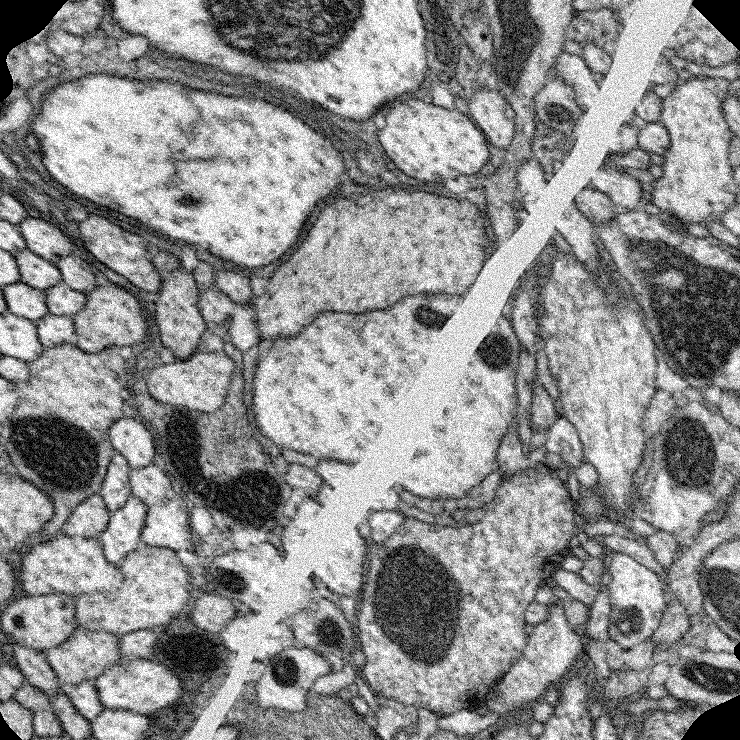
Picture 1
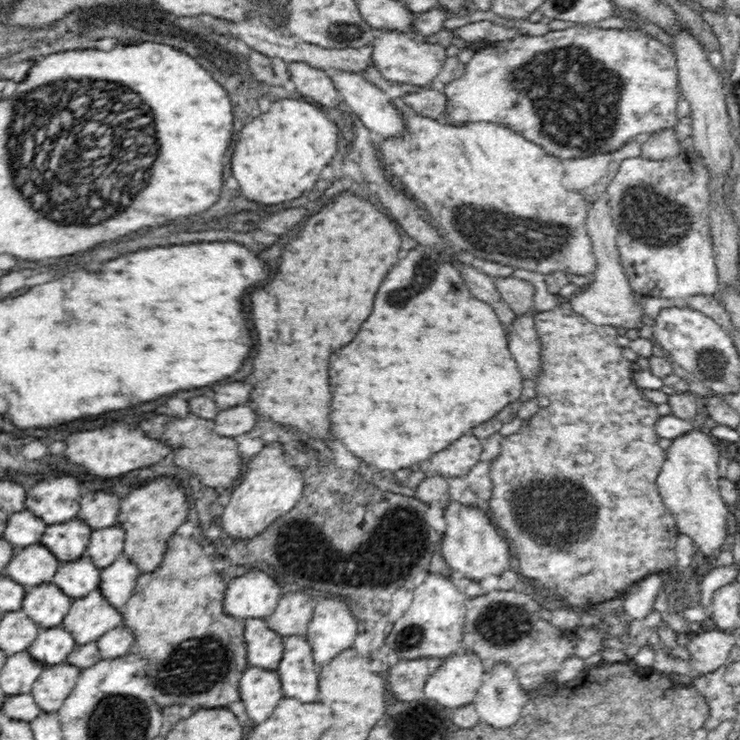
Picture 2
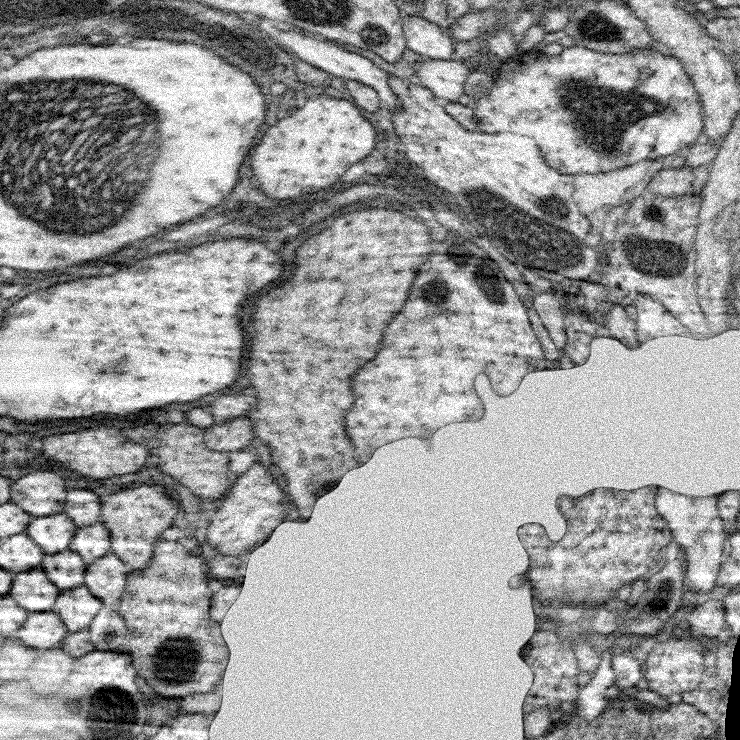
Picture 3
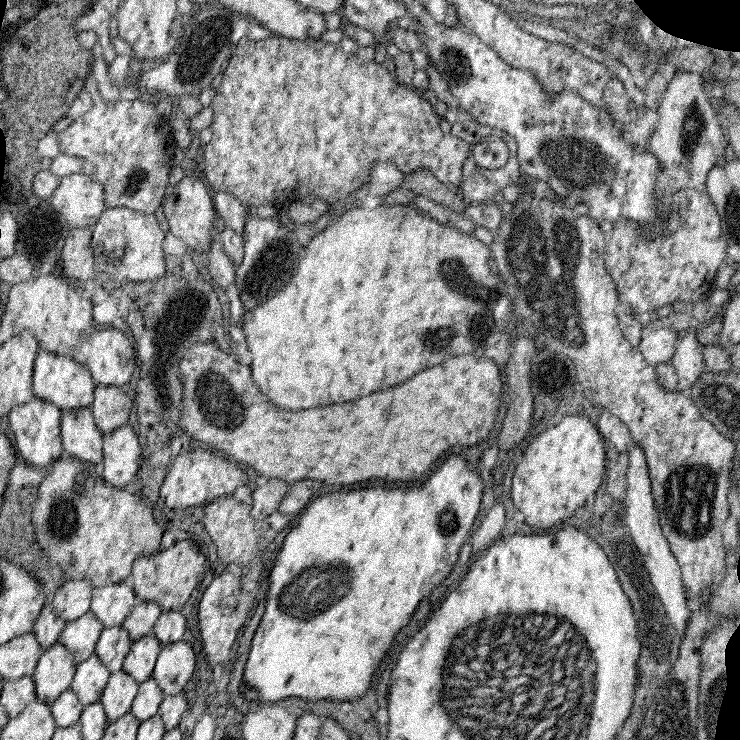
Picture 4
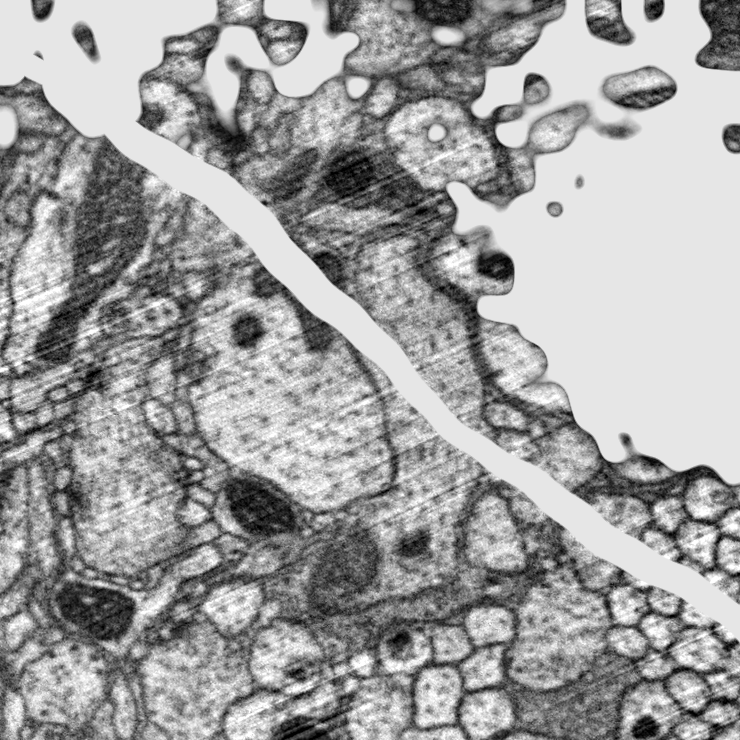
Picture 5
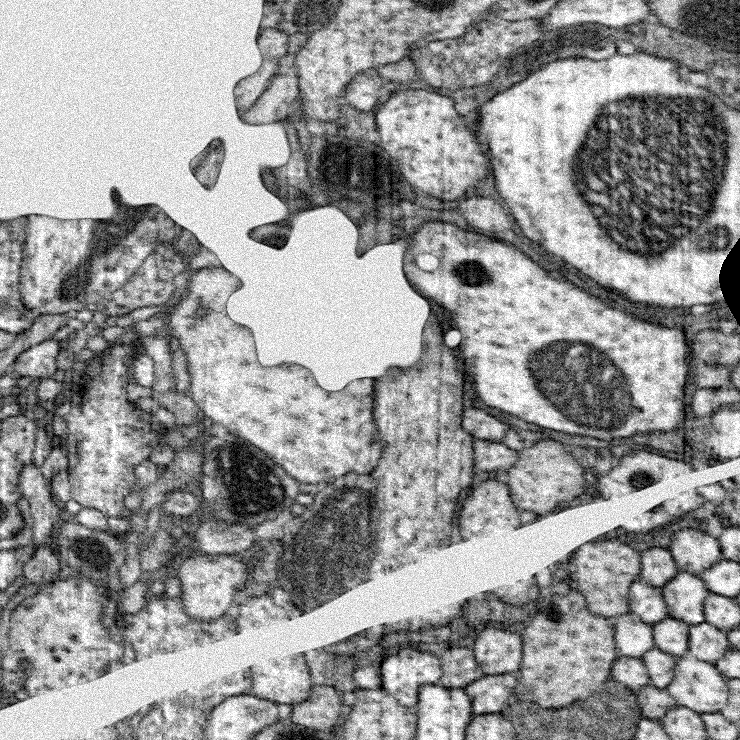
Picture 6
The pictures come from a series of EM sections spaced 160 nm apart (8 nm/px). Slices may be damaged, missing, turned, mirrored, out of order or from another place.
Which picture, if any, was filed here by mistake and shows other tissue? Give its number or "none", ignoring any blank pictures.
none

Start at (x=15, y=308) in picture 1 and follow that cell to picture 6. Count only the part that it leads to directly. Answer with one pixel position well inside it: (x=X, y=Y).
(x=670, y=636)

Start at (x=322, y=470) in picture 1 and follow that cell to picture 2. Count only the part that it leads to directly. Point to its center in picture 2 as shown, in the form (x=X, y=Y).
(x=459, y=458)

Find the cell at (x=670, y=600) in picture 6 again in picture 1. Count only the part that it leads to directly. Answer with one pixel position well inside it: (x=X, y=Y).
(x=37, y=273)

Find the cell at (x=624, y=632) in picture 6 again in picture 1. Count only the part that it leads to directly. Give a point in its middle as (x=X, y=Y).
(x=51, y=330)

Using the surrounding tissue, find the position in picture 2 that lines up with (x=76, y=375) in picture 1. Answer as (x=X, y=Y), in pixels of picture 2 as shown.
(x=168, y=592)

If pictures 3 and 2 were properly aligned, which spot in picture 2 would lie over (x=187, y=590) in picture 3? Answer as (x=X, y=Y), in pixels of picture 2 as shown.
(x=194, y=593)

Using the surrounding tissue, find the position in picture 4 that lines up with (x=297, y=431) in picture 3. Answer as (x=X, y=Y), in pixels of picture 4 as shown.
(x=292, y=452)

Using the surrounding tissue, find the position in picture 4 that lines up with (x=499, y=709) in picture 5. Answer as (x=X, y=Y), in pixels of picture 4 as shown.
(x=32, y=454)

